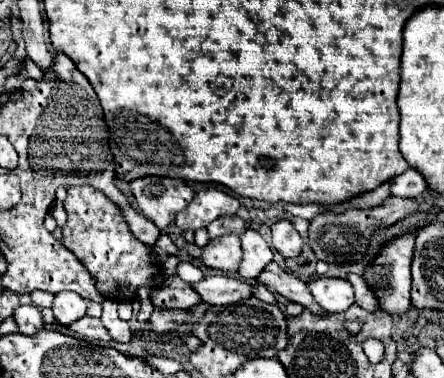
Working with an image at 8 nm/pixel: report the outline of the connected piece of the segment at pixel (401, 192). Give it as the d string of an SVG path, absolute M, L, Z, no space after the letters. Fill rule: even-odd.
M408 167L402 175L398 175L392 181L390 193L398 195L398 197L418 197L426 189L426 185L428 183L424 181L424 175L418 169Z

